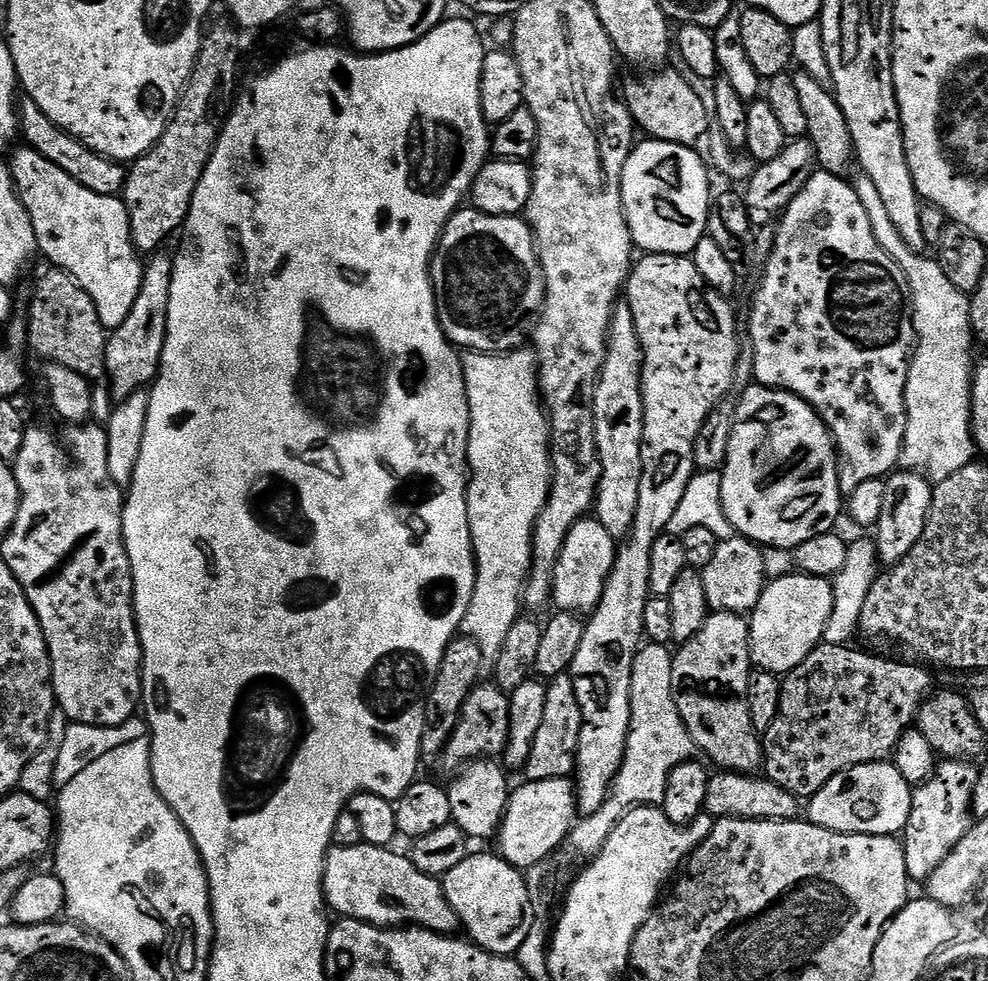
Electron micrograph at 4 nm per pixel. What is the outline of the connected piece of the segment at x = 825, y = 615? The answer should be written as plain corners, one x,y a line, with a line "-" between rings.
789,574
768,580
762,598
758,598
758,606
750,613
748,648
752,651
753,665
761,672
787,674
796,671
796,667
825,639
830,628
833,602
832,580
823,576

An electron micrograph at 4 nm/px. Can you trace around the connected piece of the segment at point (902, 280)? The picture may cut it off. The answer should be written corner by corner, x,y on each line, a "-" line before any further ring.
823,170
813,171
802,191
788,203
775,225
776,241
768,263
763,265
764,277
760,280
760,289
752,300
752,313
748,316
748,336
750,347
754,354
754,377
757,385
766,388
778,388
782,392
789,392
802,398
822,418
822,422
830,430
832,440
836,443
838,459
840,461
840,490
847,494
858,490
862,482
879,480
887,477
900,463
902,446
906,438
906,382
908,381
908,366
912,362
916,346
916,331
912,325
912,310
908,294
908,283
902,270
878,246
878,238
874,238
874,230
870,230
870,218
866,218
866,209
858,198
855,187
847,184
847,179
831,176

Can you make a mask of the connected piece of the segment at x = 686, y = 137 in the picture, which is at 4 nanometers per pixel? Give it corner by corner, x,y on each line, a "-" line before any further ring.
656,70
645,80
632,80
624,88
623,103
637,129
645,128
647,135
654,140
665,140
671,144
696,146
707,137
705,107
694,89
675,70

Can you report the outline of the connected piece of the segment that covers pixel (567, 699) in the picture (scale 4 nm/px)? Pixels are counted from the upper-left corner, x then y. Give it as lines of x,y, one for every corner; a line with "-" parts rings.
571,675
555,676
548,684
542,726
534,738
534,747
530,749
530,758
522,769
523,775
528,780
553,780
554,778
571,777
576,770
576,751
583,725
582,710
578,706
578,698

